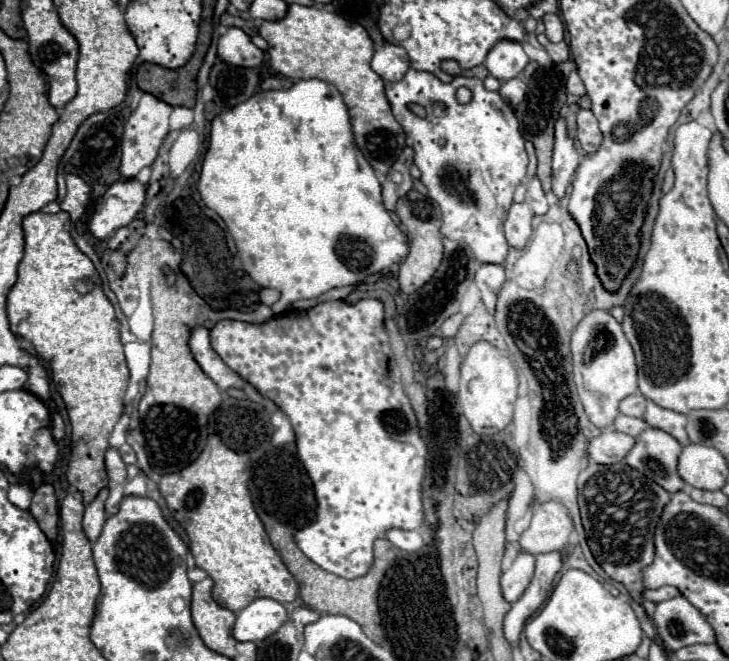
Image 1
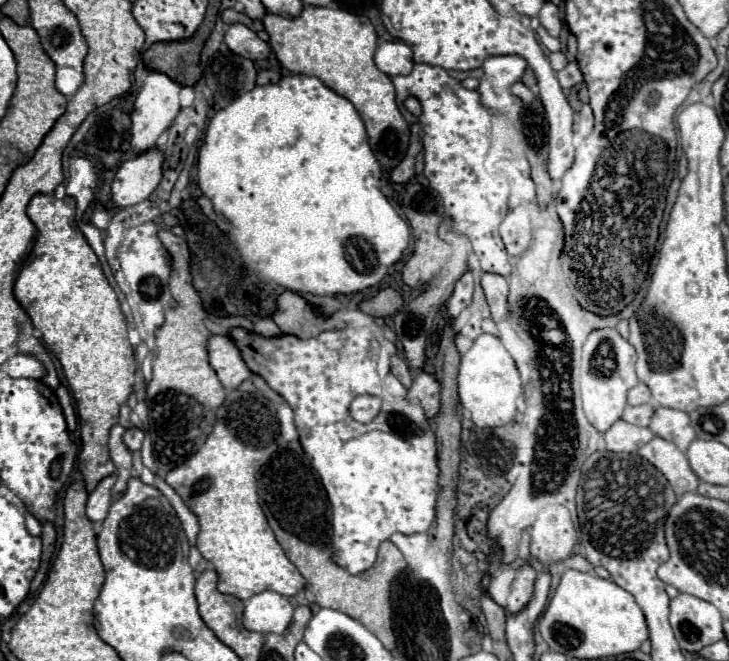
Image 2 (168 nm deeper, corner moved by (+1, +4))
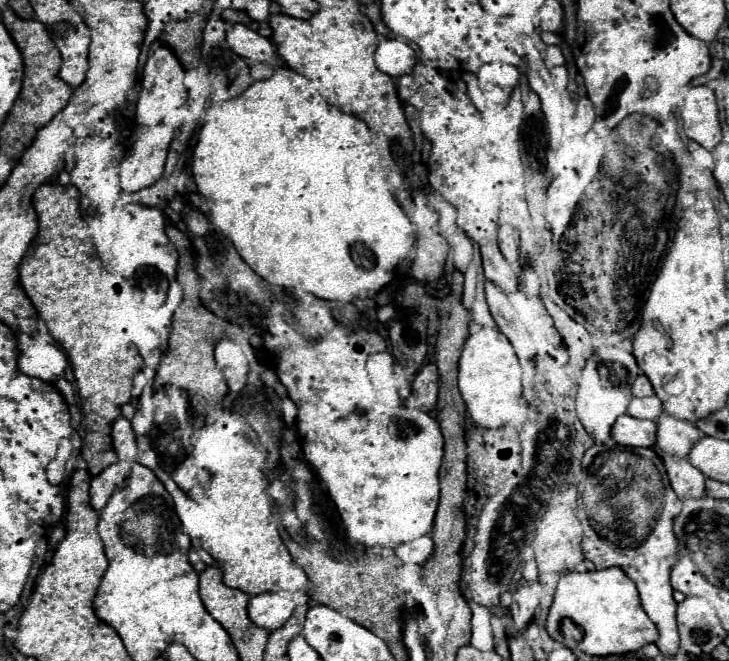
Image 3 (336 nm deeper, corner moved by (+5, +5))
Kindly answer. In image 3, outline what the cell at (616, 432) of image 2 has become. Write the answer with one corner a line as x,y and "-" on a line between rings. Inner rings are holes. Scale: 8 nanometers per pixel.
620,414
612,424
610,438
622,446
654,446
654,430
656,422
652,420

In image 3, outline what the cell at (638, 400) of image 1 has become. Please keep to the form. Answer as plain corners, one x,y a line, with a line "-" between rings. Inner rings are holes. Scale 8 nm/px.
638,376
636,378
636,382
632,384
632,394
636,396
636,398
642,398
642,396
652,396
654,394
654,390
652,390
652,386
650,386
650,382
648,382
648,378
646,376

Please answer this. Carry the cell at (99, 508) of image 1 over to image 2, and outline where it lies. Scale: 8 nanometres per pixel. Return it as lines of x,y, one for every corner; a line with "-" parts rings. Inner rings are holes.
110,475
106,479
102,479
98,483
98,487
88,495
88,505
86,505
86,517
92,521
92,523
102,523
108,515
108,509
110,509
110,489
116,481
116,475

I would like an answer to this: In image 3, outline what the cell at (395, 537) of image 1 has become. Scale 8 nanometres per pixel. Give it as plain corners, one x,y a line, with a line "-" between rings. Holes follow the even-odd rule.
420,536
420,538
414,538
412,542
396,546
396,556
402,562
416,562
416,564
420,564
430,552
432,552
430,536

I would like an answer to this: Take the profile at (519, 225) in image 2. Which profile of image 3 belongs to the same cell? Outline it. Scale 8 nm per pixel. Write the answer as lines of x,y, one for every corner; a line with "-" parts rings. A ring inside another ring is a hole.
506,224
506,226
500,228
498,244
500,244
502,254
510,262
510,266
516,266
520,262
520,258
518,258
518,238
516,238
516,230
510,224

